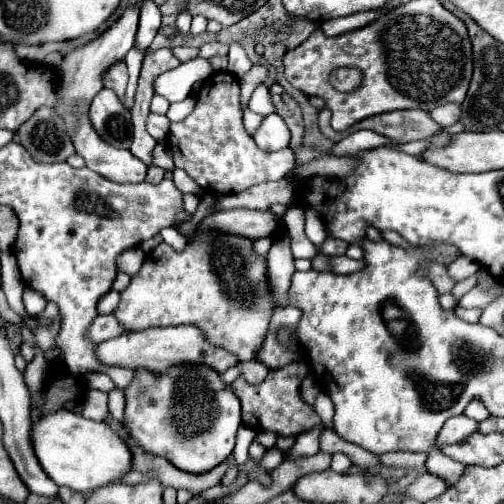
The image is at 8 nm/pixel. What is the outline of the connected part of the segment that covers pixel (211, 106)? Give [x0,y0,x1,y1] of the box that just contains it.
[167,72,295,194]

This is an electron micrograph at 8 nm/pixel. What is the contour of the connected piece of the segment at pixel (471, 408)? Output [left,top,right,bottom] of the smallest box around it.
[463,400,489,422]

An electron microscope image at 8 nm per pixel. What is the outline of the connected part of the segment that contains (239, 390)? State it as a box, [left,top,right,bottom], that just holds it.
[231,362,323,436]

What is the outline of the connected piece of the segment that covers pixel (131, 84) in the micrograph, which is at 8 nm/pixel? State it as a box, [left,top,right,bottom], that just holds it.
[125,46,145,110]

